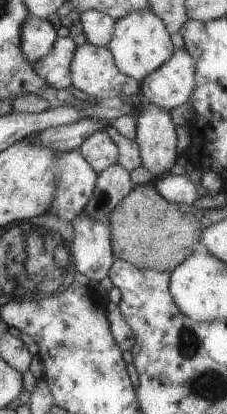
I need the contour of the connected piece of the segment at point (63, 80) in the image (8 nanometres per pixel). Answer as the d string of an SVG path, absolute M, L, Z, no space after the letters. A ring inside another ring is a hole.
M58 37L51 49L40 61L33 65L33 70L54 89L69 88L72 84L70 64L76 51L71 37Z

